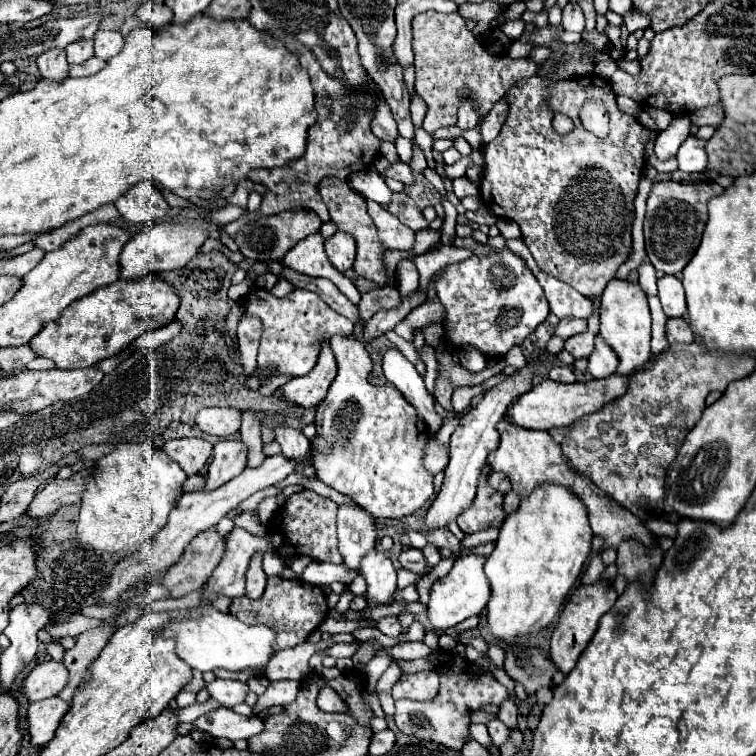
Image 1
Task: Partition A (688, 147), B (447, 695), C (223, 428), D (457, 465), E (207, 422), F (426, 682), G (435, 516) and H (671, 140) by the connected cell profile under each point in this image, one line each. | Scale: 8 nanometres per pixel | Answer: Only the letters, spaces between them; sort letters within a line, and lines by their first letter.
A
B
C E
D G
F
H

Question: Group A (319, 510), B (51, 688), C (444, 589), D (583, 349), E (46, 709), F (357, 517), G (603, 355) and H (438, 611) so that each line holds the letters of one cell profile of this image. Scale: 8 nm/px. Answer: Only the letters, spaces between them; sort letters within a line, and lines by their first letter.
A
B
C H
D
E
F
G

